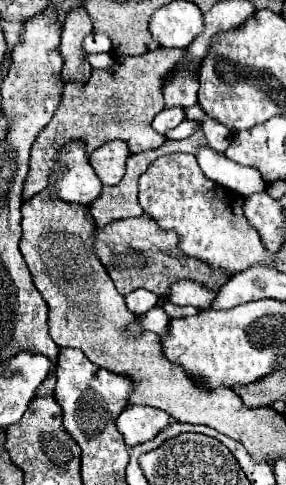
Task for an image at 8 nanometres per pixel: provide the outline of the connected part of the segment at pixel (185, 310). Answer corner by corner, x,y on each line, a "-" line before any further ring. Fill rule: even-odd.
164,301
162,303
162,309
166,311
166,315
168,317
188,317
188,315
196,315
198,313
198,309
196,307
178,307
178,305
174,305
174,303
170,303
170,301

